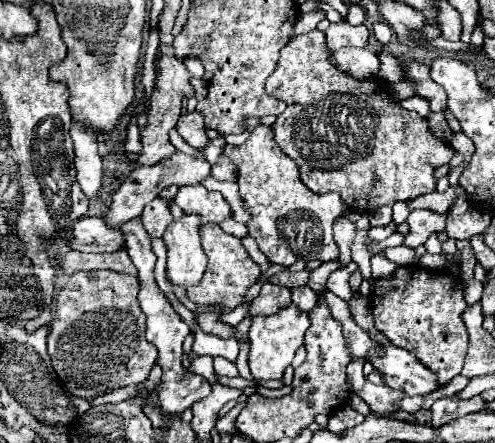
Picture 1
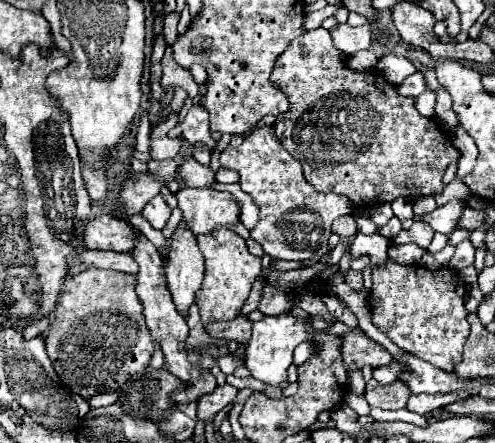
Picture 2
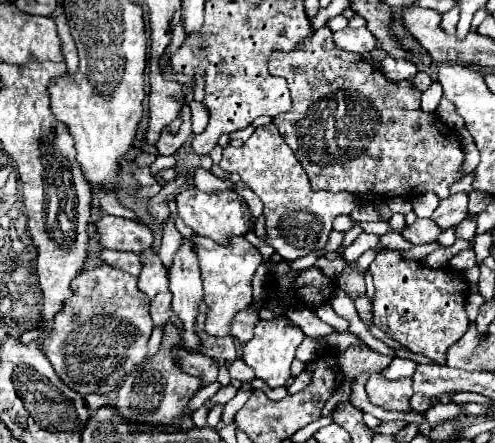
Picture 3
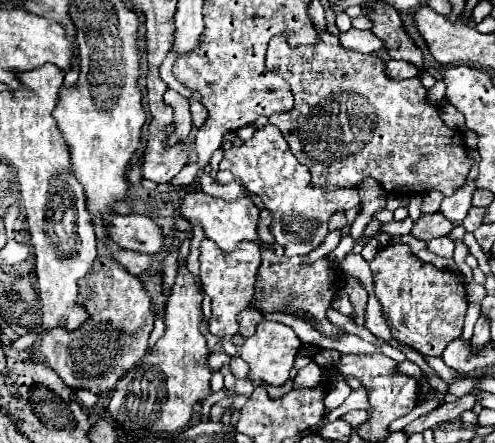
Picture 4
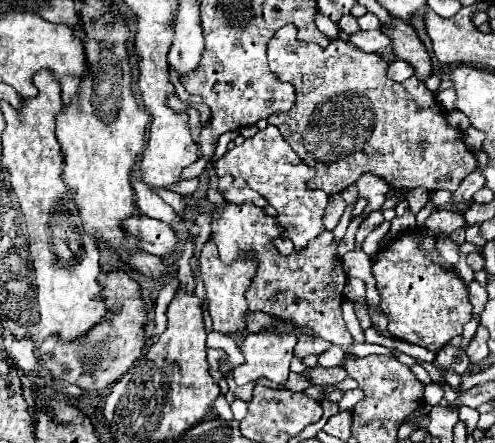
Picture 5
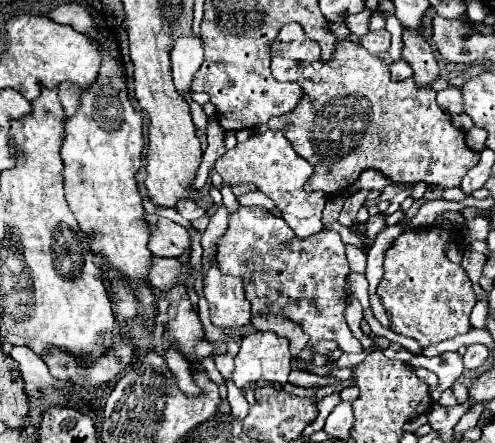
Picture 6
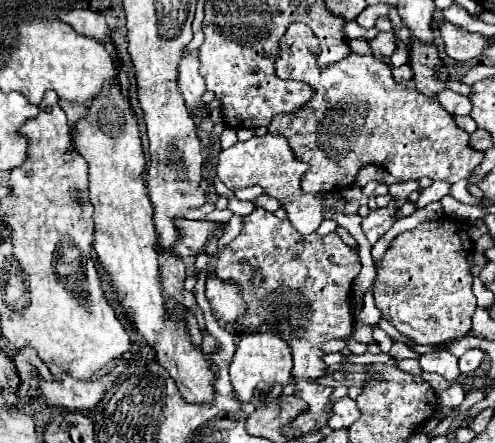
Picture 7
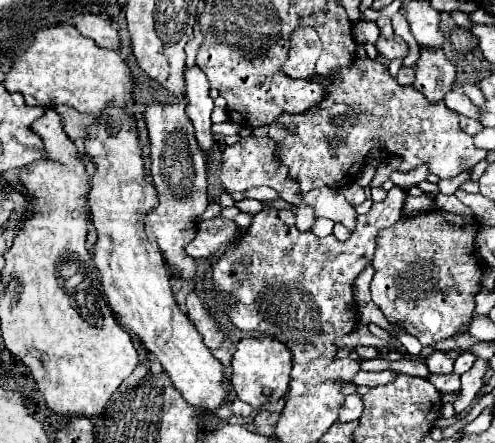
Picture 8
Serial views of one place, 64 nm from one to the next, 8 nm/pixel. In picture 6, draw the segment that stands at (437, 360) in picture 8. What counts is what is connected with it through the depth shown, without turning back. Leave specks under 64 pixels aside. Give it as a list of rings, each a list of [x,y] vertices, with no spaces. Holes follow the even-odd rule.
[[[444,352],[438,354],[434,358],[426,358],[426,356],[414,356],[412,360],[408,361],[409,364],[415,368],[426,368],[432,370],[438,376],[438,386],[434,386],[430,390],[430,398],[432,404],[436,404],[442,396],[442,392],[446,388],[452,386],[454,380],[458,380],[464,372],[464,364],[462,364],[462,356],[458,352]]]

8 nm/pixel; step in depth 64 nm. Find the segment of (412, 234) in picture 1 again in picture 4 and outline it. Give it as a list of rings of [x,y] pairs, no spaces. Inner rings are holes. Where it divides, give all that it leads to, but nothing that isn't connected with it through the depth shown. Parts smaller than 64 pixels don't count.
[[[466,182],[460,190],[456,190],[450,198],[444,198],[440,204],[440,214],[444,218],[448,218],[450,222],[462,222],[470,210],[470,200],[472,200],[472,192],[476,190],[474,182]]]

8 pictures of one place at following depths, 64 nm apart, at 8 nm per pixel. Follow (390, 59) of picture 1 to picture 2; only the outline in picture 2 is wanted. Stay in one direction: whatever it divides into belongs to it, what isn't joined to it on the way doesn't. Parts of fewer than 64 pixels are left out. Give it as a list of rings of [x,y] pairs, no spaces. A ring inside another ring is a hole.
[[[384,54],[378,60],[378,68],[376,70],[380,72],[380,76],[384,80],[388,80],[394,86],[398,86],[406,76],[410,76],[410,74],[416,72],[416,68],[414,68],[414,64],[410,60],[400,58],[396,54]]]

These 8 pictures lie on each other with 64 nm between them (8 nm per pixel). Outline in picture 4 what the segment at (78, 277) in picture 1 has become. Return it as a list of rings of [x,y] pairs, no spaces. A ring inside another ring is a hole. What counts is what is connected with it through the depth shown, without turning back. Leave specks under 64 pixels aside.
[[[108,264],[108,266],[102,266],[100,270],[90,272],[82,280],[78,280],[76,302],[86,308],[88,320],[72,332],[68,332],[64,324],[52,328],[40,340],[40,352],[44,354],[46,364],[64,380],[66,386],[74,390],[90,390],[92,394],[112,392],[116,388],[116,382],[146,354],[146,342],[152,332],[155,317],[151,299],[136,276],[128,274],[118,264]]]

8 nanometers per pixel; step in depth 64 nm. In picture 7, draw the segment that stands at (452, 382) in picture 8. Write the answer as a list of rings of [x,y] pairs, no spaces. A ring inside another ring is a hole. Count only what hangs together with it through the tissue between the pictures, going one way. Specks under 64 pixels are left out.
[[[422,372],[422,378],[432,386],[432,390],[438,394],[442,390],[446,390],[450,386],[450,382],[446,382],[440,374],[428,374],[428,372]]]

